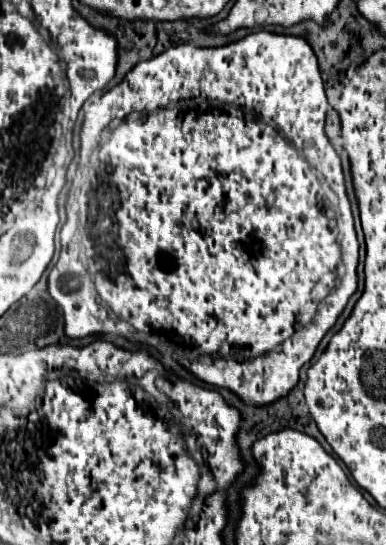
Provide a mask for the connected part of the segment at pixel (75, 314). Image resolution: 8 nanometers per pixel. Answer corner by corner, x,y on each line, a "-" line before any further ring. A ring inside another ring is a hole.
258,31
258,33
250,33
250,35
246,35
246,37
242,37
242,39
238,39
238,41
232,41
232,43
228,43
228,45
222,45
222,47
194,47
194,45
188,45
188,43
184,43
184,45
178,45
178,47
172,47
172,49
166,49
166,51
162,51
162,53
160,53
160,55
156,55
156,57
152,57
152,59
148,59
148,61
140,61
140,63
138,63
138,65
134,65
134,67
132,67
132,69
130,69
130,71
128,71
128,73
126,73
126,77
124,77
124,79
122,79
122,81
120,81
120,83
118,83
118,84
117,84
117,85
115,85
115,86
114,86
114,87
110,87
110,89
107,89
107,90
106,90
106,89
103,89
103,90
102,90
102,91
99,91
99,92
96,92
96,93
94,93
94,94
93,94
93,95
92,95
92,96
91,96
91,97
90,97
90,98
89,98
89,99
88,99
88,100
87,100
87,101
86,101
86,102
85,102
85,103
84,103
84,105
83,105
83,108
82,108
82,109
83,109
83,110
87,110
87,111
86,111
86,113
85,113
85,114
84,114
84,121
83,121
83,125
82,125
82,131
84,131
84,133
88,133
88,135
90,135
90,139
88,139
88,141
92,141
92,143
90,143
90,145
96,145
96,147
98,147
98,143
100,143
100,133
102,133
102,135
101,135
101,144
100,144
100,146
99,146
99,147
98,147
98,150
96,150
96,153
94,153
94,155
92,155
92,157
88,157
88,159
86,159
86,161
82,161
82,155
80,155
80,148
79,148
79,150
78,150
78,151
77,151
77,156
78,156
78,162
79,162
79,163
81,163
81,164
80,164
80,165
79,165
79,166
78,166
78,169
77,169
77,172
76,172
76,175
75,175
75,177
74,177
74,178
73,178
73,179
72,179
72,182
71,182
71,184
73,184
73,182
75,182
75,184
79,184
79,186
81,186
81,182
84,182
84,184
86,184
86,183
89,183
89,182
90,182
90,183
91,183
91,181
90,181
90,180
89,180
89,174
90,174
90,172
89,172
89,169
92,169
92,172
93,172
93,173
96,173
96,185
94,185
94,187
92,187
92,188
91,188
91,186
90,186
90,185
84,185
84,186
83,186
83,187
80,187
80,189
84,189
84,191
87,191
87,190
86,190
86,189
88,189
88,192
78,192
78,193
81,193
81,194
90,194
90,203
88,203
88,221
90,221
90,235
88,235
88,237
90,237
90,241
92,241
92,247
94,247
94,253
96,253
96,255
94,255
94,263
96,263
96,281
94,281
94,279
84,279
84,273
86,273
86,267
84,267
84,265
82,265
82,263
80,263
80,261
78,261
78,253
80,253
80,245
76,245
76,243
74,243
74,239
72,239
72,237
70,237
70,239
68,239
68,237
64,237
64,239
62,239
62,251
60,251
60,257
58,257
58,261
56,261
56,265
54,265
54,267
52,267
52,271
50,271
50,275
48,275
48,295
50,295
50,297
52,297
52,299
54,299
54,303
56,303
56,305
58,305
58,307
60,307
60,309
62,309
62,315
64,315
64,335
66,335
66,337
70,337
70,339
84,339
84,337
90,337
90,335
116,335
116,337
126,337
126,339
136,339
136,335
134,335
134,331
136,331
136,333
142,333
142,335
144,335
144,337
142,337
142,339
154,339
154,337
158,337
158,335
160,335
160,337
168,337
168,339
170,339
170,341
172,341
172,343
174,343
174,345
178,345
178,347
186,347
186,349
190,349
190,351
192,351
192,353
194,353
194,355
198,355
198,357
204,357
204,355
210,355
210,353
214,353
214,355
218,355
218,357
216,357
216,359
214,359
214,361
188,361
188,363
186,363
186,365
182,365
182,367
184,367
184,369
188,369
188,371
190,371
190,373
192,373
192,375
194,375
194,377
196,377
196,379
200,379
200,381
204,381
204,383
208,383
208,385
214,385
214,387
222,387
222,389
228,389
228,391
232,391
232,393
234,393
234,395
238,395
238,397
240,397
240,399
242,399
242,401
244,401
244,403
246,403
246,405
252,405
252,407
264,407
264,405
270,405
270,403
274,403
274,401
278,401
278,399
282,399
282,397
286,397
286,395
288,395
288,393
290,393
290,391
292,391
292,389
294,389
294,387
296,387
296,383
298,383
298,379
300,379
300,367
302,367
302,365
304,365
304,363
308,363
308,361
310,361
310,359
312,359
312,355
314,355
314,353
316,353
316,347
318,347
318,343
320,343
320,341
322,341
322,337
324,337
324,335
326,335
326,333
328,333
328,329
330,329
330,327
332,327
332,325
334,325
334,321
336,321
336,319
338,319
338,315
340,315
340,313
342,313
342,309
344,309
344,307
346,307
346,303
348,303
348,299
350,299
350,295
352,295
352,293
354,293
354,291
356,291
356,285
358,285
358,275
356,275
356,267
358,267
358,241
356,241
356,231
354,231
354,219
352,219
352,211
350,211
350,201
348,201
348,197
346,197
346,185
344,185
344,173
342,173
342,163
340,163
340,157
338,157
338,153
336,153
336,149
334,149
334,147
332,147
332,143
330,143
330,141
328,141
328,137
326,137
326,133
324,133
324,121
326,121
326,107
328,107
328,101
326,101
326,93
324,93
324,83
322,83
322,77
320,77
320,69
318,69
318,61
316,61
316,55
314,55
314,51
312,51
312,47
310,47
310,45
308,45
308,41
306,41
306,39
304,39
304,37
296,37
296,35
280,35
280,33
270,33
270,31
-
138,117
140,117
140,127
138,127
138,125
134,125
134,119
138,119
-
119,121
120,121
120,129
116,129
116,133
111,133
111,132
112,132
112,130
113,130
113,129
114,129
114,126
115,126
115,125
116,125
116,124
117,124
117,123
118,123
118,122
119,122
-
328,189
330,189
330,191
332,191
332,193
334,193
334,195
336,195
336,197
338,197
338,211
340,211
340,213
342,213
342,215
340,215
340,221
338,221
338,215
336,215
336,213
334,213
334,211
332,211
332,209
330,209
330,203
328,203
328,199
326,199
326,197
324,197
324,193
326,193
326,191
328,191
-
340,233
342,233
342,241
340,241
340,243
338,243
338,239
336,239
336,237
338,237
338,235
340,235
-
340,261
342,261
342,265
344,265
344,267
346,267
346,273
344,273
344,277
342,277
342,279
340,279
340,281
338,281
338,263
340,263

